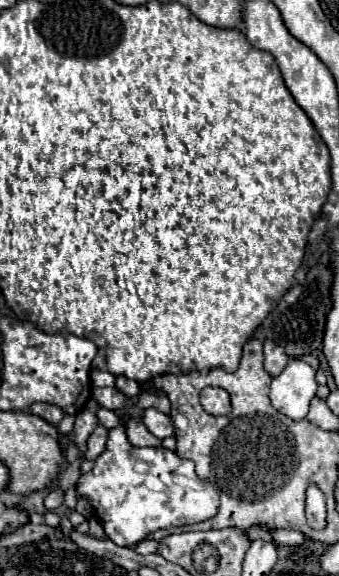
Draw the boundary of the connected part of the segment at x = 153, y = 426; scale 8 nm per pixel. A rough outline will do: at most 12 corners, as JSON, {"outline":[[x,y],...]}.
{"outline":[[145,409],[143,421],[155,437],[175,433],[169,415]]}

